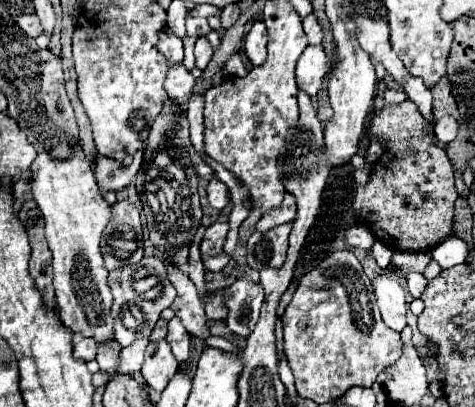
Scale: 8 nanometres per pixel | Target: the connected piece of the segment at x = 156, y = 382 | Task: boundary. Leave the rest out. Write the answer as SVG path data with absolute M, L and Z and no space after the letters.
M161 339L161 341L151 341L147 345L145 351L145 363L141 369L141 375L145 377L147 385L155 391L163 391L167 387L167 383L173 379L173 375L177 373L179 363L171 353L169 341Z

